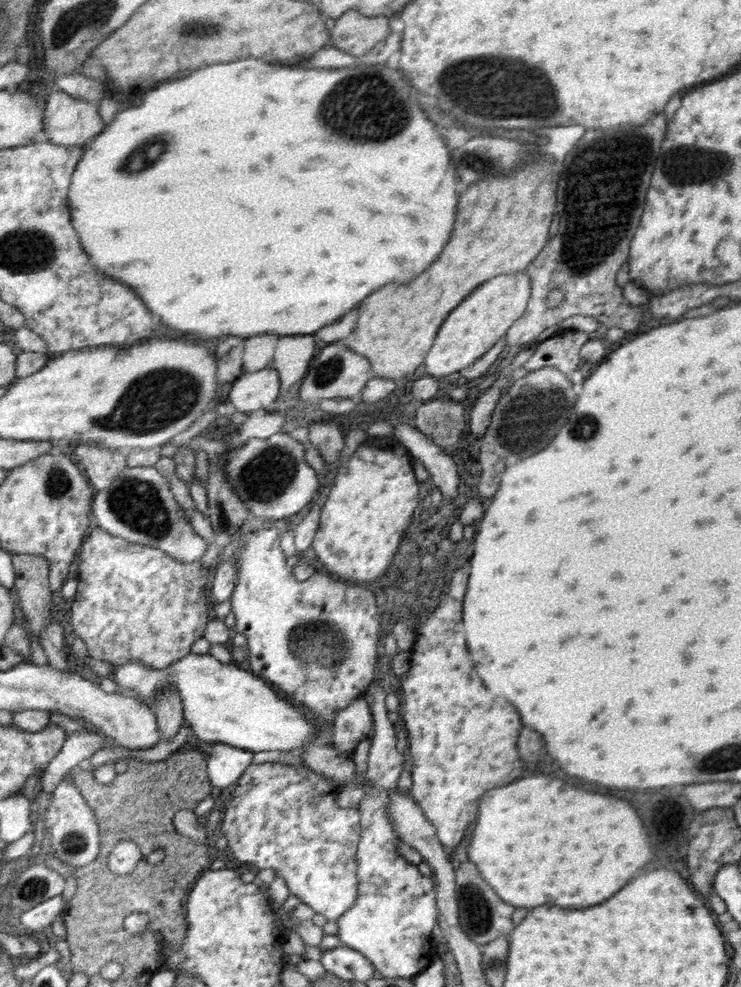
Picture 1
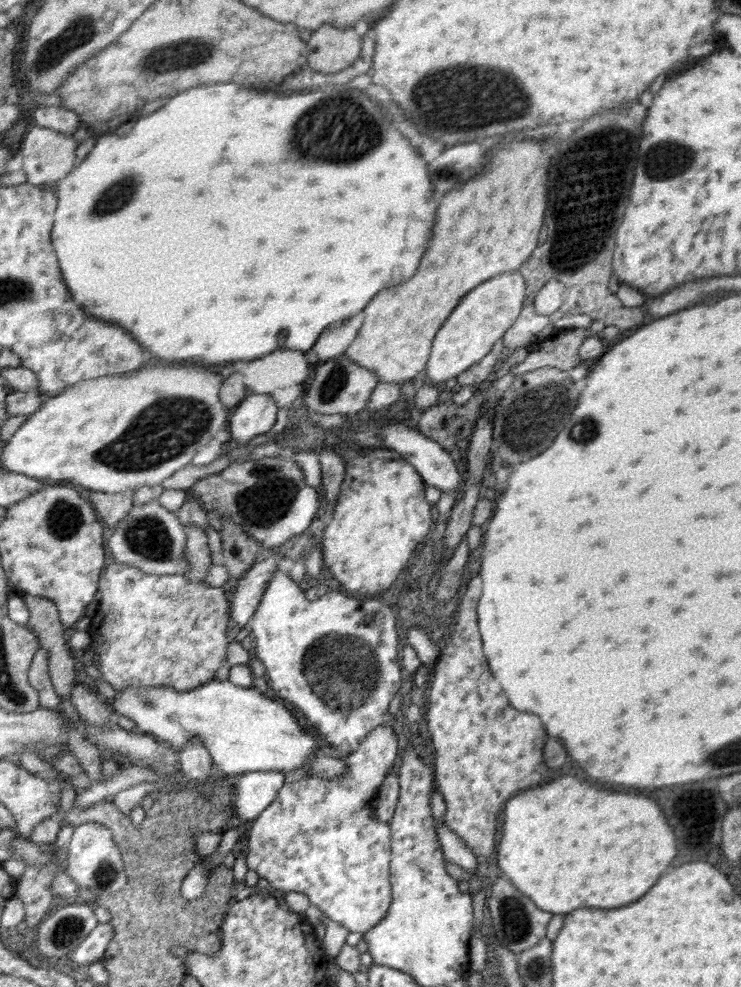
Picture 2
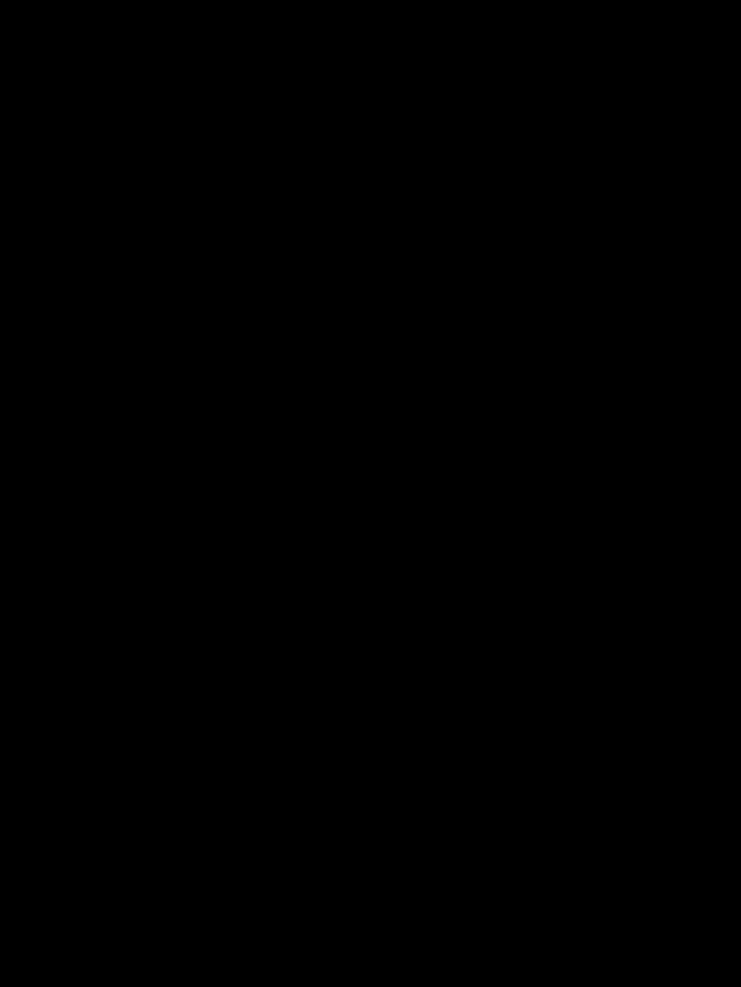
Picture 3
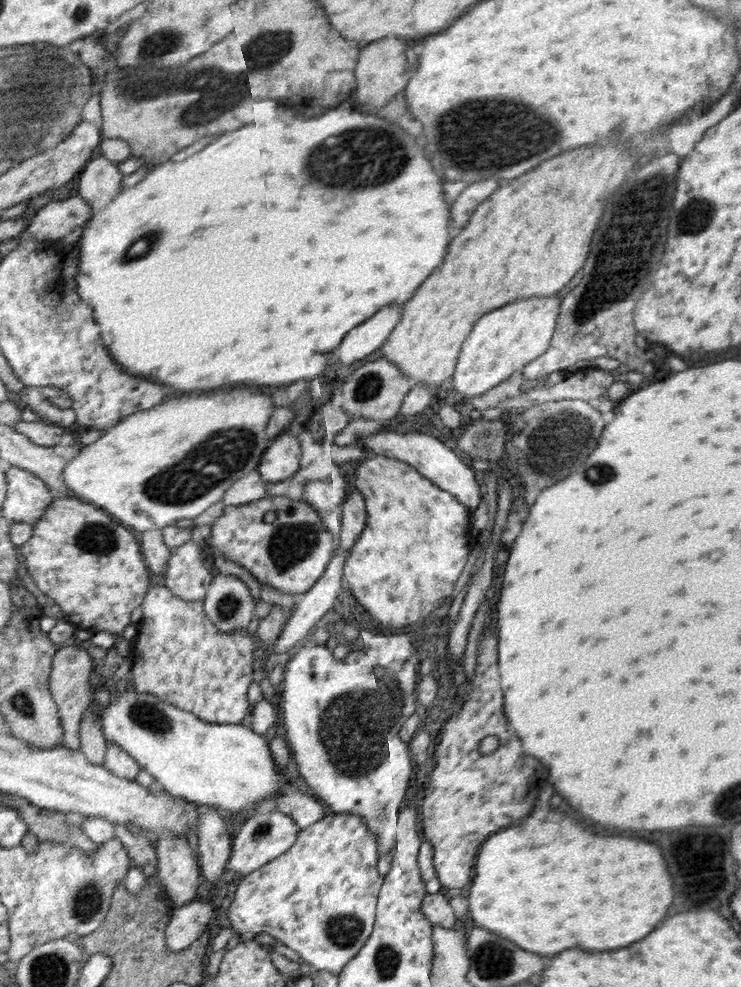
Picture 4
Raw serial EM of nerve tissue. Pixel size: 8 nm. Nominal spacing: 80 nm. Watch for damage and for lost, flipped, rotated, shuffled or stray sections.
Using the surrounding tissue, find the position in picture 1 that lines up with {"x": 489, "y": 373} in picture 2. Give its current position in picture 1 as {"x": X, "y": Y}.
{"x": 490, "y": 366}

